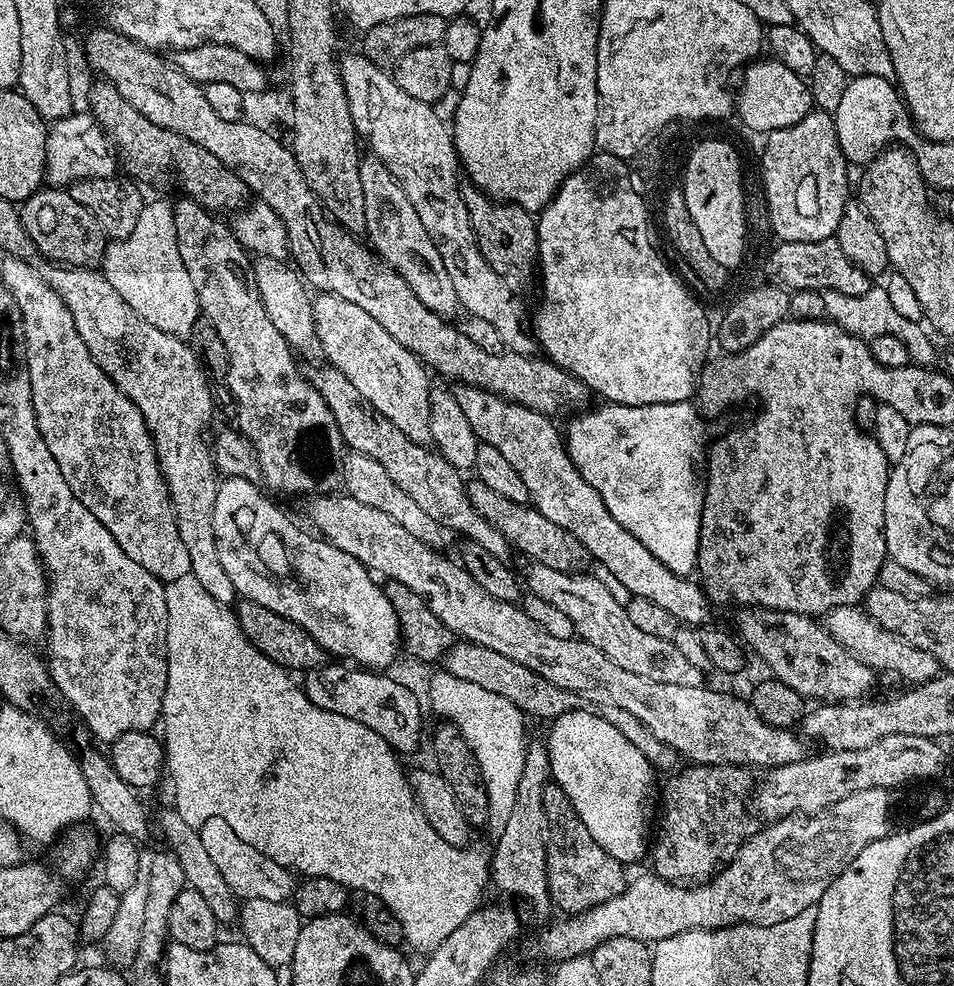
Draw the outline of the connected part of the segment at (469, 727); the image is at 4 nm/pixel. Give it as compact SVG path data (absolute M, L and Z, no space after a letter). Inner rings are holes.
M436 676L428 684L428 692L436 699L436 704L445 712L447 719L457 724L466 742L472 747L474 758L480 767L480 773L486 786L488 799L488 818L486 828L493 834L506 830L506 822L510 822L515 799L518 798L518 782L522 778L522 766L526 751L524 740L525 713L514 702L490 693L478 686L476 682L464 681L457 676ZM444 680L448 682L448 688Z

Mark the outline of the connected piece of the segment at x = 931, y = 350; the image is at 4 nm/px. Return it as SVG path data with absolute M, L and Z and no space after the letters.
M869 286L866 294L838 294L837 292L823 293L826 302L826 317L831 323L836 324L842 331L849 332L852 336L858 336L867 342L876 336L893 336L902 342L902 346L908 351L909 361L916 366L932 366L936 360L936 348L932 340L923 332L921 325L909 318L902 318L898 311L894 310L887 290L884 286Z

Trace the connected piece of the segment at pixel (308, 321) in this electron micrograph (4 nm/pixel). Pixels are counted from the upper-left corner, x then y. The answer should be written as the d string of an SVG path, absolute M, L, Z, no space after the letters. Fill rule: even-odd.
M264 254L260 260L253 263L255 282L259 288L259 296L263 305L266 306L266 314L270 317L270 322L274 322L274 327L278 329L278 334L286 338L286 342L292 347L297 357L308 360L321 359L321 345L318 338L318 331L315 329L315 314L313 312L313 297L310 293L309 285L305 277L299 272L284 264L282 261Z

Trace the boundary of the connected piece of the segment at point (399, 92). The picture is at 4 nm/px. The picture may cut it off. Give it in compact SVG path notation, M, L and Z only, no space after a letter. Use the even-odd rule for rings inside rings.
M359 51L352 52L349 56L342 56L338 60L340 85L344 87L350 118L354 118L356 135L362 138L363 143L365 140L372 147L371 155L382 161L393 178L402 186L402 190L406 190L406 198L410 198L410 206L418 210L418 218L422 218L422 226L426 226L428 233L435 238L446 266L446 274L450 274L450 282L454 282L455 303L461 304L467 315L486 318L486 322L490 322L490 326L498 330L498 338L502 338L505 349L509 353L531 357L536 352L535 348L536 350L538 348L538 340L530 331L529 321L528 324L524 321L524 304L512 293L513 285L497 269L491 268L486 258L482 258L482 250L472 229L468 200L460 193L458 157L449 125L445 121L444 124L440 121L439 114L435 112L437 109L433 105L422 102L418 98L410 98L410 94L406 94L406 90L402 90L402 86L398 86L381 65L370 62Z

